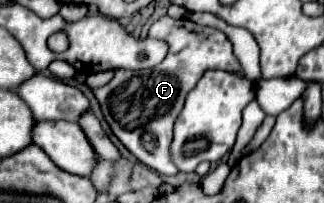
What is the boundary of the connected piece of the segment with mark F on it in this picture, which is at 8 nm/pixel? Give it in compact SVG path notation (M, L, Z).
M163 17L151 25L147 37L167 41L167 57L151 69L115 69L113 79L103 87L93 89L93 95L97 97L113 135L125 145L127 151L131 151L143 165L155 169L161 175L177 175L179 171L169 157L169 145L173 139L175 119L185 103L185 95L197 85L207 69L221 69L231 73L243 73L243 69L225 33L213 27L195 25L191 19Z

